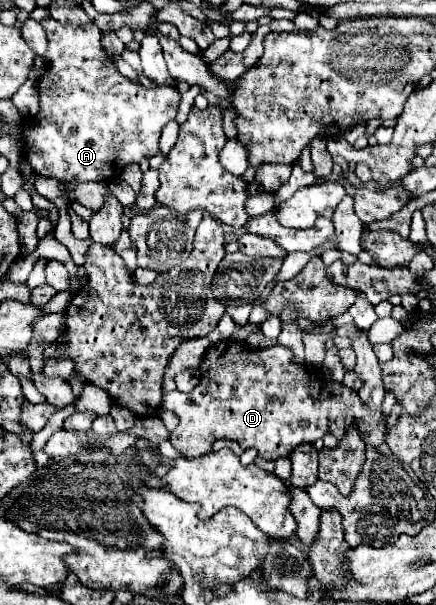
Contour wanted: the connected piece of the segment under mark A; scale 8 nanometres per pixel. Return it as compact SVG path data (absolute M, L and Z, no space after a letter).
M45 19L41 21L41 25L45 27L47 31L47 39L49 39L49 47L47 47L47 61L49 61L49 69L43 73L41 81L39 81L39 95L41 95L41 107L39 107L39 113L35 119L27 119L25 125L23 125L23 149L25 149L25 155L27 155L27 161L31 163L33 171L43 175L43 177L53 177L61 183L71 183L71 181L77 181L77 183L83 183L83 181L103 181L107 177L113 177L117 173L117 159L121 159L121 171L123 167L127 167L129 163L139 163L141 159L149 159L153 157L157 151L159 151L159 137L161 137L161 129L171 121L175 119L177 115L177 109L179 109L179 103L181 103L181 95L175 87L155 87L155 89L145 89L141 83L133 83L129 81L127 77L123 77L115 63L111 61L111 57L105 53L105 49L101 47L101 31L95 27L95 25L83 25L83 27L75 27L75 25L61 25L59 21L55 19Z

